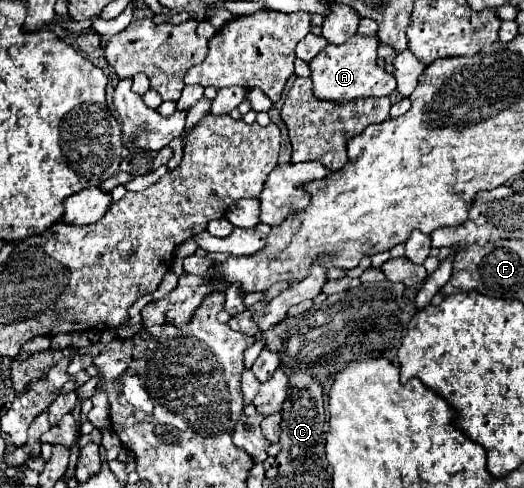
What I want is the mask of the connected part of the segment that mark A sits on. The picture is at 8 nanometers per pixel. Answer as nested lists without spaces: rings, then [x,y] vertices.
[[[355,34],[345,44],[329,44],[321,54],[317,54],[311,62],[311,80],[313,80],[313,92],[319,100],[333,100],[333,102],[347,102],[353,98],[381,98],[389,96],[395,90],[395,78],[393,74],[387,74],[377,66],[377,36],[363,36]]]

